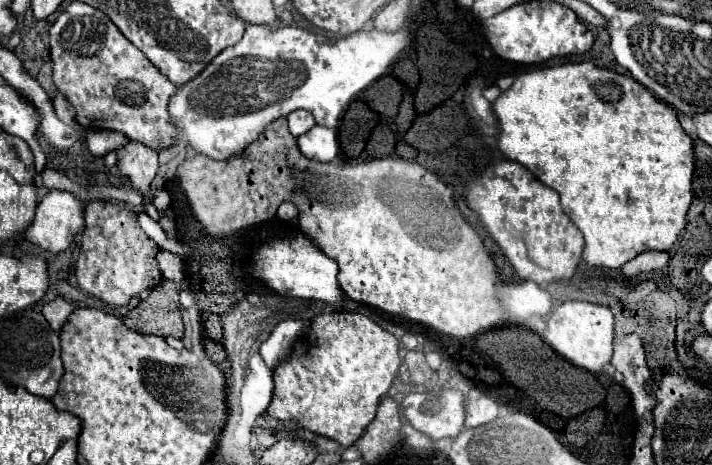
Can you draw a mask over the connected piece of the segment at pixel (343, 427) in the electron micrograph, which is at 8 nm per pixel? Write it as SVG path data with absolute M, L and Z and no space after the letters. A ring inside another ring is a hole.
M326 312L310 320L310 328L294 342L292 352L272 370L274 396L266 410L266 418L298 420L306 430L332 438L342 446L352 446L366 426L374 420L380 400L388 394L392 382L398 378L402 360L398 356L398 340L374 320L360 312Z

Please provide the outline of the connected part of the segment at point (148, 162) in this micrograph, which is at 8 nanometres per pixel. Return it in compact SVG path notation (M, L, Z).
M128 142L116 152L120 158L120 172L132 182L134 188L138 188L142 194L148 194L152 178L158 172L158 152L140 142Z

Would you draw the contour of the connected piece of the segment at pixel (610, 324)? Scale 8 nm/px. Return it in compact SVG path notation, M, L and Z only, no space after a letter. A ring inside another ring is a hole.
M582 300L562 302L556 310L550 312L544 330L544 342L564 356L564 360L584 368L592 374L600 374L612 356L612 340L614 340L614 316L608 308Z

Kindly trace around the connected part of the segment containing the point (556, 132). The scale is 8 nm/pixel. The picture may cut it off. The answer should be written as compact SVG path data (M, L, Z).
M566 62L560 66L552 68L542 68L542 70L532 70L526 74L520 74L516 82L502 92L494 102L492 102L492 112L498 120L500 134L496 138L498 150L504 154L506 160L520 162L526 166L542 184L550 186L560 194L560 206L566 212L566 216L574 222L574 226L582 232L584 236L584 250L582 258L590 266L602 266L602 268L622 268L628 260L634 256L646 252L646 250L670 250L672 244L678 240L680 230L686 226L686 212L692 202L692 174L694 174L694 150L692 150L692 138L684 132L680 126L676 112L654 98L642 84L638 84L634 78L622 76L614 70L608 68L598 68L592 62Z

